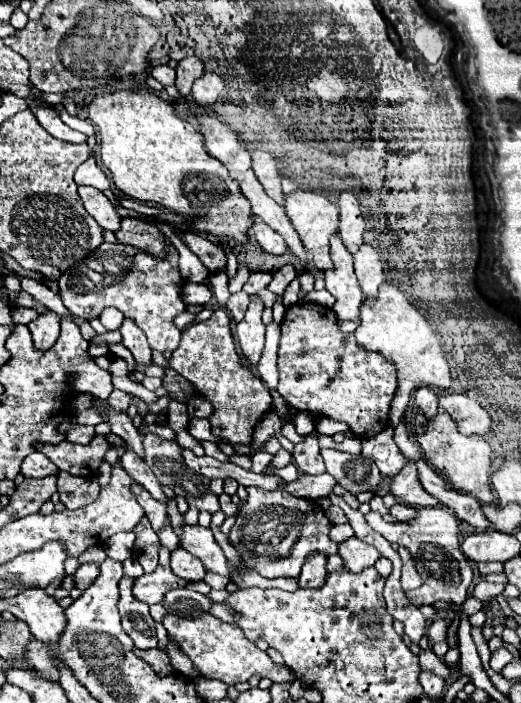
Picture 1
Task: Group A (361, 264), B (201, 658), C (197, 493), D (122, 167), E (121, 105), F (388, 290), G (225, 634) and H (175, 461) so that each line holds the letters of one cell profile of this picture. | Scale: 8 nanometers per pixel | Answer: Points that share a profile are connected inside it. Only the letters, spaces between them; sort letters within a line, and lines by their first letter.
A
B G
C H
D E
F

